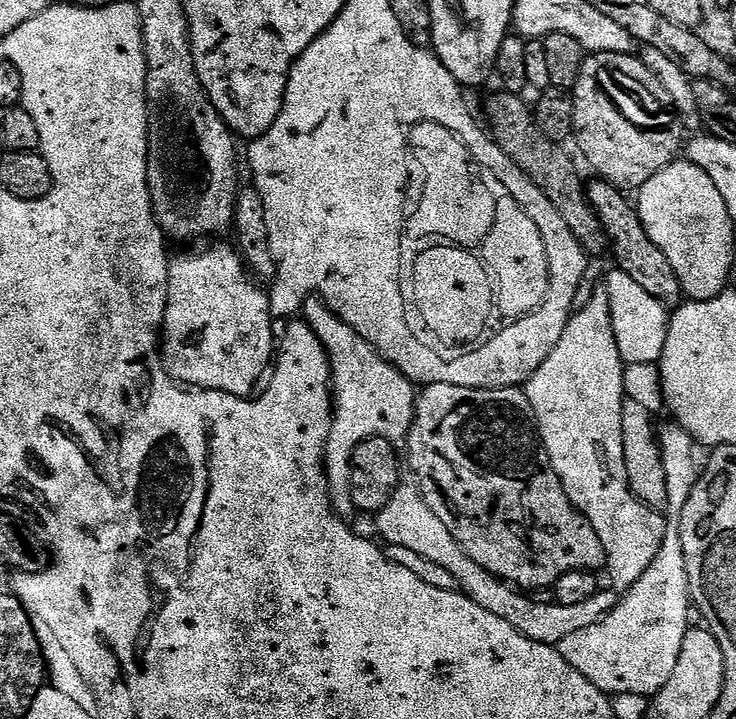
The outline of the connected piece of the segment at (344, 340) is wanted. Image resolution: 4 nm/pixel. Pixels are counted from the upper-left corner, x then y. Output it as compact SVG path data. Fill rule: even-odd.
M313 298L302 309L303 323L310 325L318 334L318 338L332 359L332 384L334 387L334 421L332 437L328 439L326 471L329 481L340 488L347 489L350 484L350 461L357 444L366 440L382 438L393 442L407 441L412 421L416 418L417 385L403 376L393 364L386 361L376 352L376 348L351 328L345 320L328 304L319 298Z

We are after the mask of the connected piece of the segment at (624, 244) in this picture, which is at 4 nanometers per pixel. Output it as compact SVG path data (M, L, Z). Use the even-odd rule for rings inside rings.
M599 178L593 179L587 185L588 200L596 211L604 230L608 234L611 249L615 252L618 268L634 281L638 282L647 293L651 294L658 302L667 306L680 306L685 303L686 295L683 284L679 281L678 274L670 264L670 259L647 236L647 230L640 221L637 205L627 200L625 193L613 184Z

